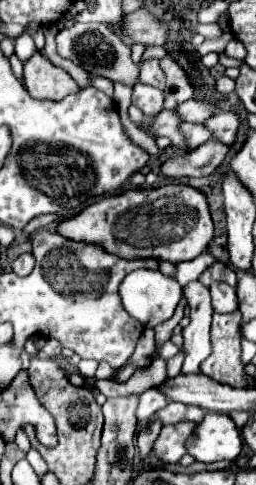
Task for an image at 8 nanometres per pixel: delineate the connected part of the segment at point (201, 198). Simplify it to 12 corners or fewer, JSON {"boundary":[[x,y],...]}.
{"boundary":[[190,185],[128,189],[58,225],[124,259],[196,259],[214,239]]}

